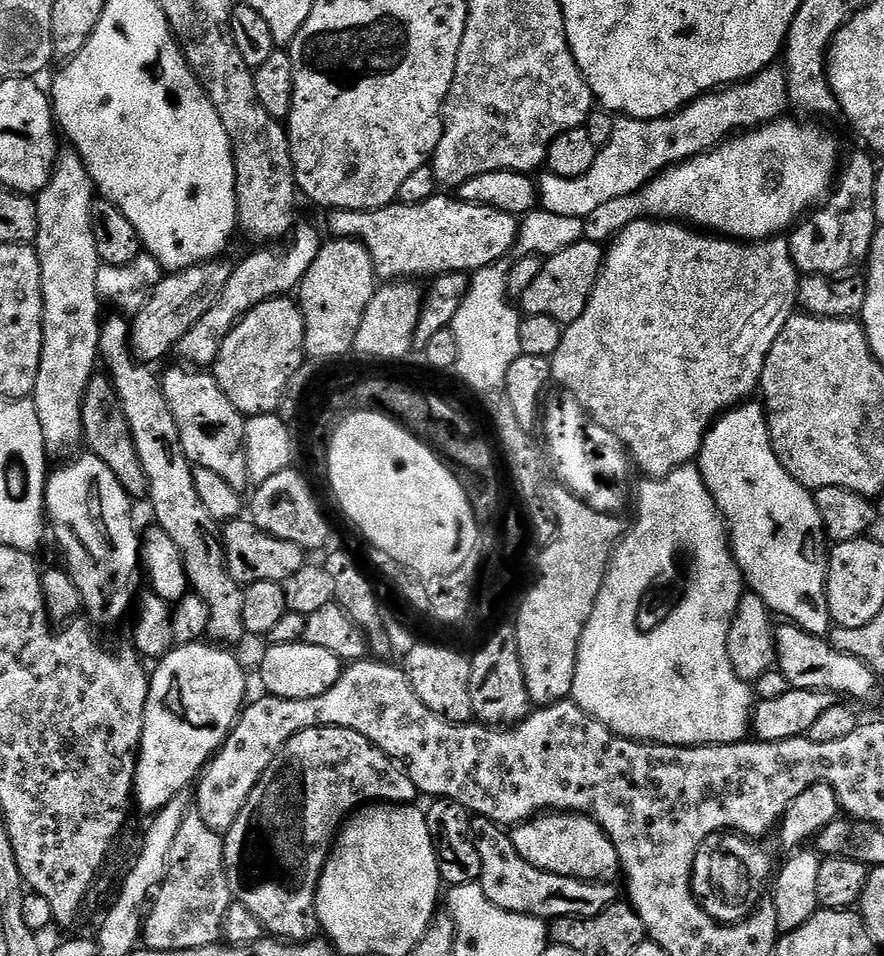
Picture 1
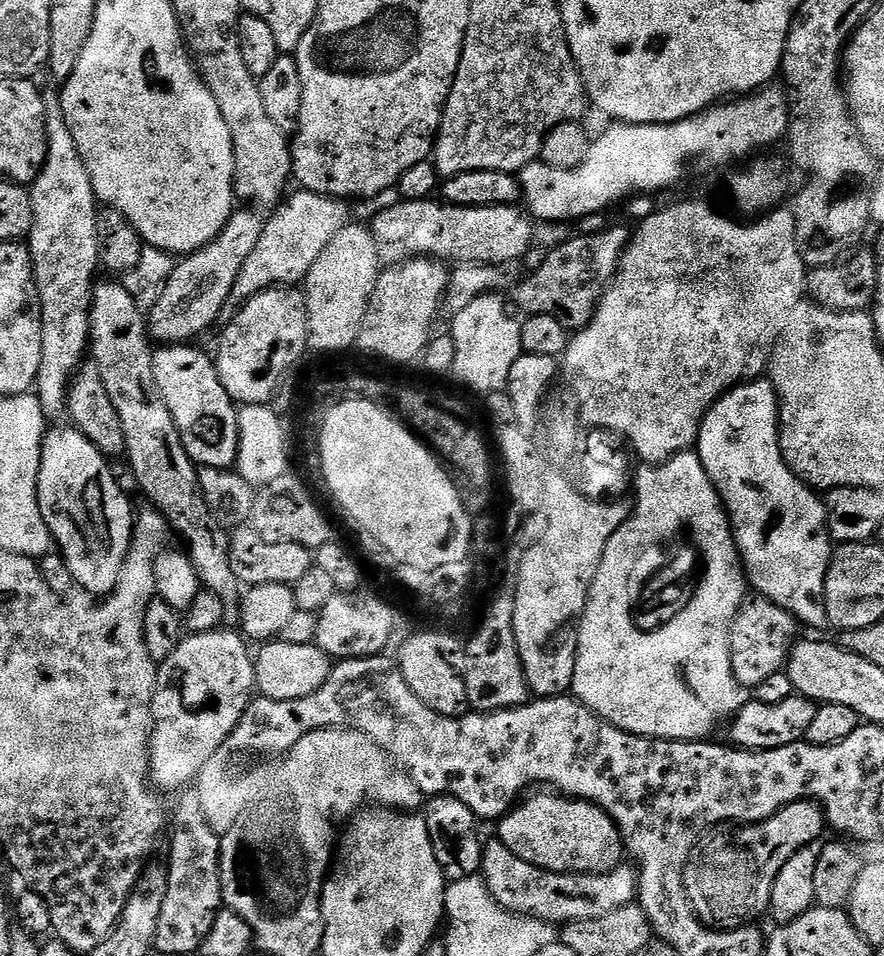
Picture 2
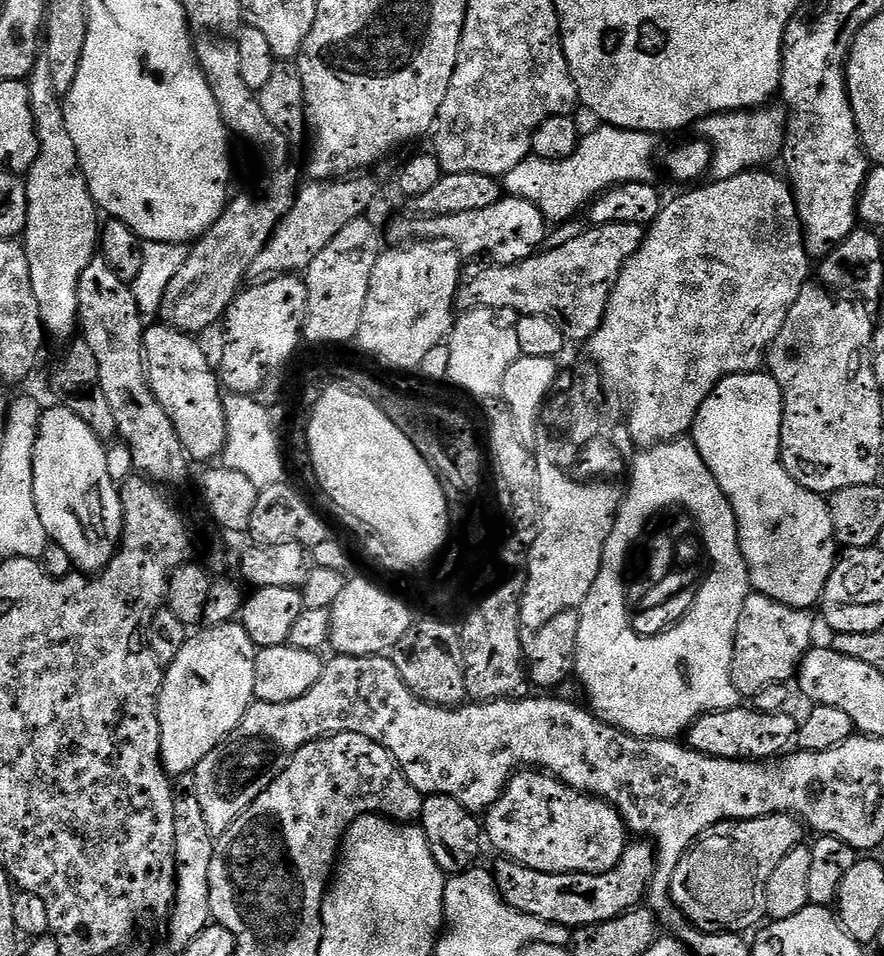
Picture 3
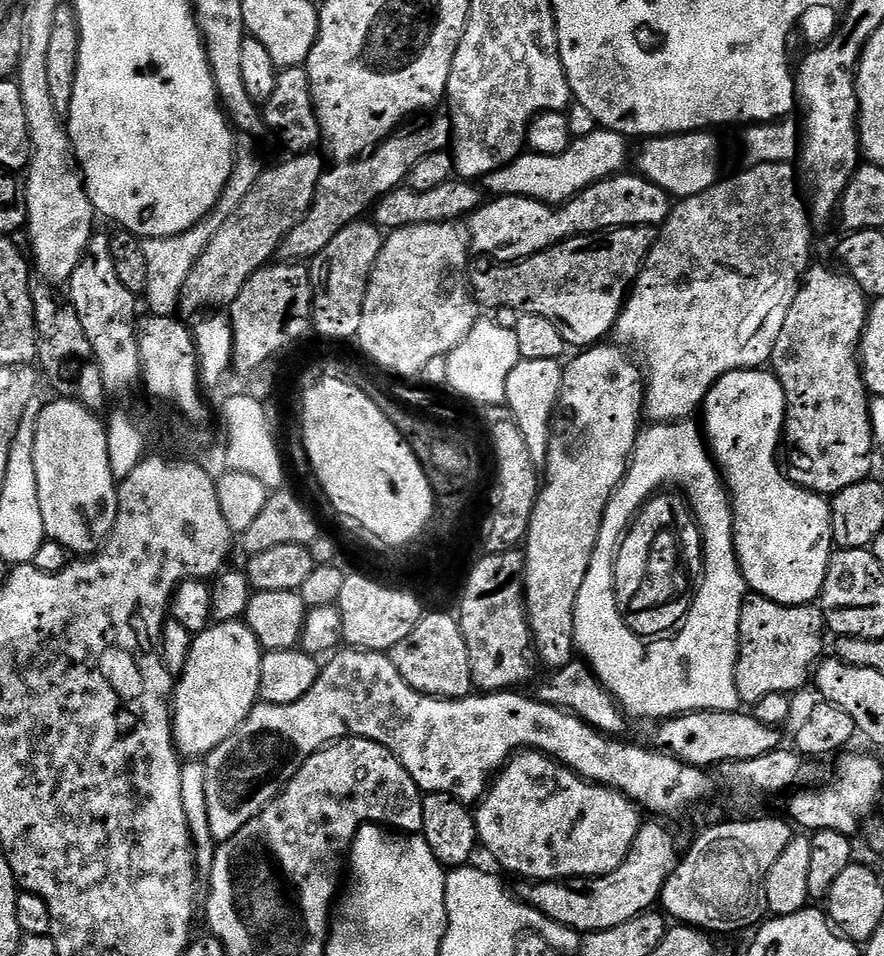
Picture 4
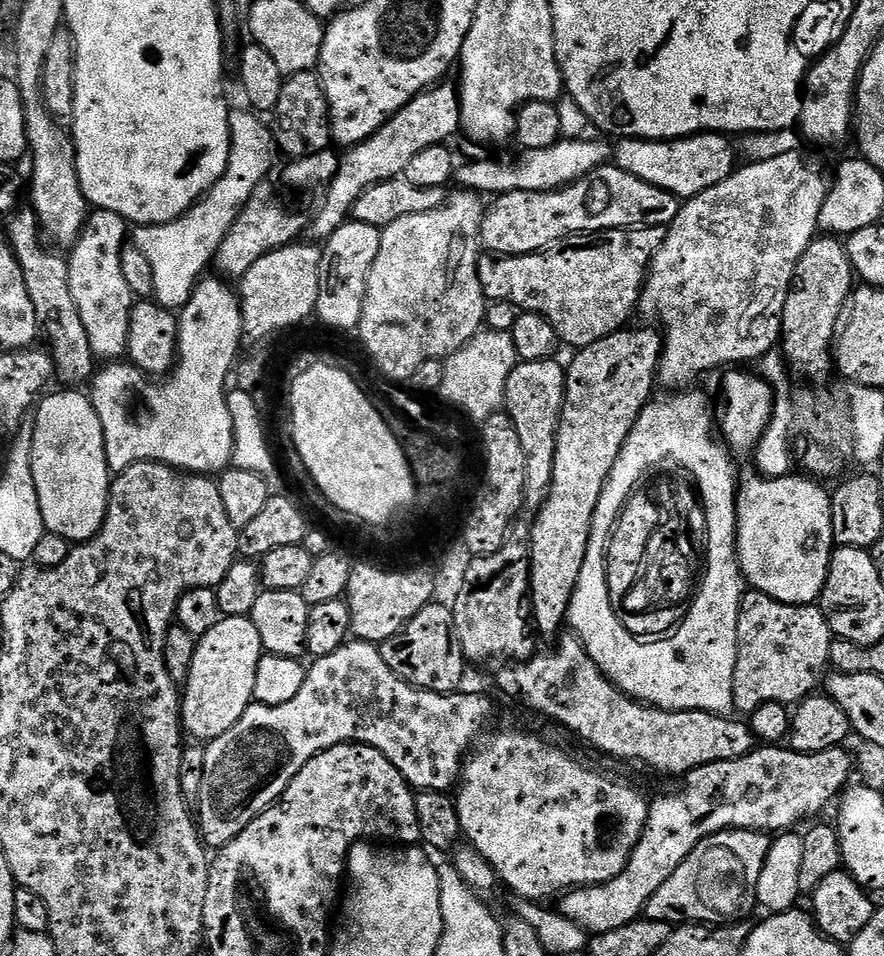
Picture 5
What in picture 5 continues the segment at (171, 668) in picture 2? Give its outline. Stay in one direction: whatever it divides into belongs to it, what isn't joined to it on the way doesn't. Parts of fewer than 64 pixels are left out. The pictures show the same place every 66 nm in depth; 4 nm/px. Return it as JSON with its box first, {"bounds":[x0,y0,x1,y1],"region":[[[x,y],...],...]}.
{"bounds":[182,616,266,742],"region":[[[246,616],[223,617],[218,626],[210,630],[210,634],[197,639],[194,666],[182,688],[182,719],[189,737],[200,742],[211,742],[226,734],[226,730],[230,730],[230,726],[242,718],[242,714],[254,702],[254,674],[258,674],[258,662],[265,652],[266,645],[258,634],[258,626],[254,626],[252,619]]]}

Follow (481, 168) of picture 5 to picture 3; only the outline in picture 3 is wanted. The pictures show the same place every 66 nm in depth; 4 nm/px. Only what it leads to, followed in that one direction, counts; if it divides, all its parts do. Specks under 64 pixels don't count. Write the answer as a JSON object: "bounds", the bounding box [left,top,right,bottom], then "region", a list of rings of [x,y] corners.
{"bounds":[502,126,652,222],"region":[[[601,126],[598,134],[583,137],[580,145],[565,160],[543,160],[527,156],[514,170],[502,178],[502,188],[507,195],[538,206],[545,221],[563,222],[573,219],[580,207],[591,205],[601,192],[615,188],[618,184],[639,184],[652,177],[651,132],[635,132],[625,128]]]}

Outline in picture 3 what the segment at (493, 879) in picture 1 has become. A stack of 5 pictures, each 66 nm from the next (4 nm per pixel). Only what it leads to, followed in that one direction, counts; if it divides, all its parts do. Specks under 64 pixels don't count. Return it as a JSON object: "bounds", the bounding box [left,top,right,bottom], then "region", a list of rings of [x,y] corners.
{"bounds":[494,842,656,930],"region":[[[648,842],[632,843],[625,847],[624,857],[610,871],[595,874],[546,874],[507,858],[497,859],[494,867],[496,889],[514,910],[551,924],[561,924],[569,930],[606,922],[623,912],[633,911],[647,897],[648,886],[652,883],[656,850]]]}

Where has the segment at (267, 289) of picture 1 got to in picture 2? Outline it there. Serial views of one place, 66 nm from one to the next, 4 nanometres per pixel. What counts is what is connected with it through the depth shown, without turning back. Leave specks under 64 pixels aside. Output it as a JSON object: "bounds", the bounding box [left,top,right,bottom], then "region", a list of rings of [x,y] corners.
{"bounds":[223,190,350,317],"region":[[[303,190],[294,192],[271,213],[272,217],[269,215],[265,219],[262,238],[258,238],[250,258],[246,258],[242,271],[238,273],[238,282],[234,282],[234,290],[223,310],[225,317],[235,316],[240,305],[267,288],[296,286],[303,282],[310,274],[310,266],[314,266],[314,262],[318,262],[322,255],[322,250],[330,246],[334,234],[338,234],[338,230],[350,223],[349,201],[335,200],[333,196]]]}

